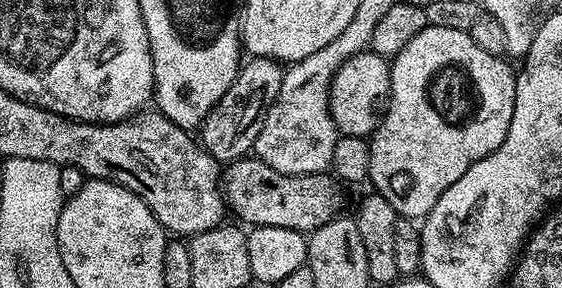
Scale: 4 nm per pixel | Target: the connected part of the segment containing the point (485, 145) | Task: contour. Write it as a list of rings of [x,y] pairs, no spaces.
[[[428,26],[420,30],[419,34],[411,38],[406,46],[399,51],[399,54],[391,60],[389,66],[389,103],[385,106],[385,111],[381,120],[377,123],[377,128],[372,136],[368,137],[369,149],[371,150],[371,166],[369,167],[369,180],[372,187],[396,210],[401,218],[424,218],[429,215],[429,211],[439,202],[443,190],[451,186],[451,182],[459,182],[475,162],[487,158],[507,138],[507,126],[511,126],[511,114],[515,106],[515,86],[517,77],[514,69],[509,69],[505,65],[506,61],[500,56],[487,54],[487,50],[482,50],[480,46],[475,46],[475,42],[469,37],[468,32],[463,30],[447,30],[444,26]]]

